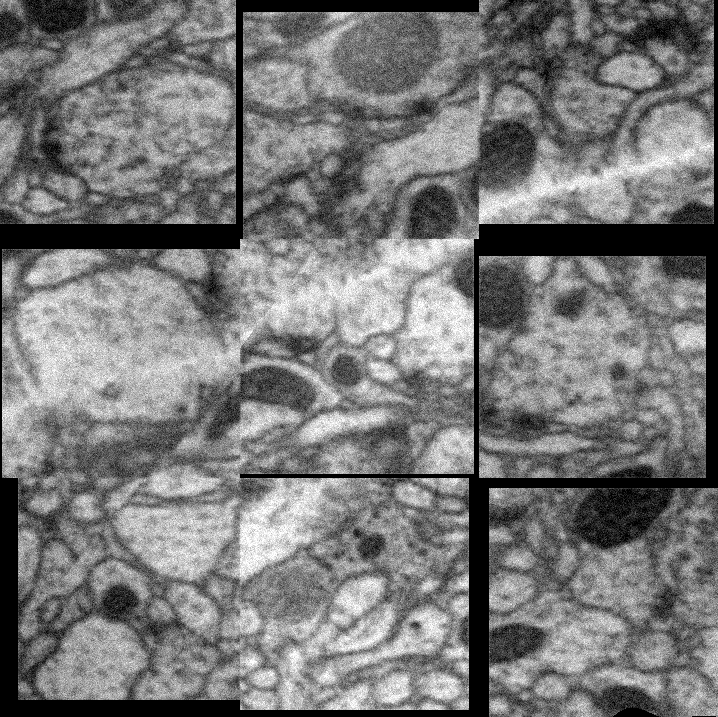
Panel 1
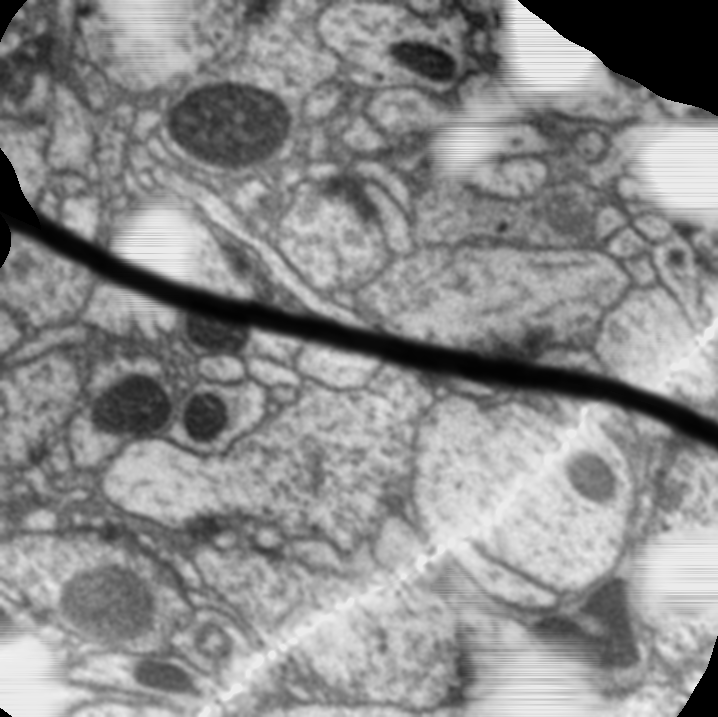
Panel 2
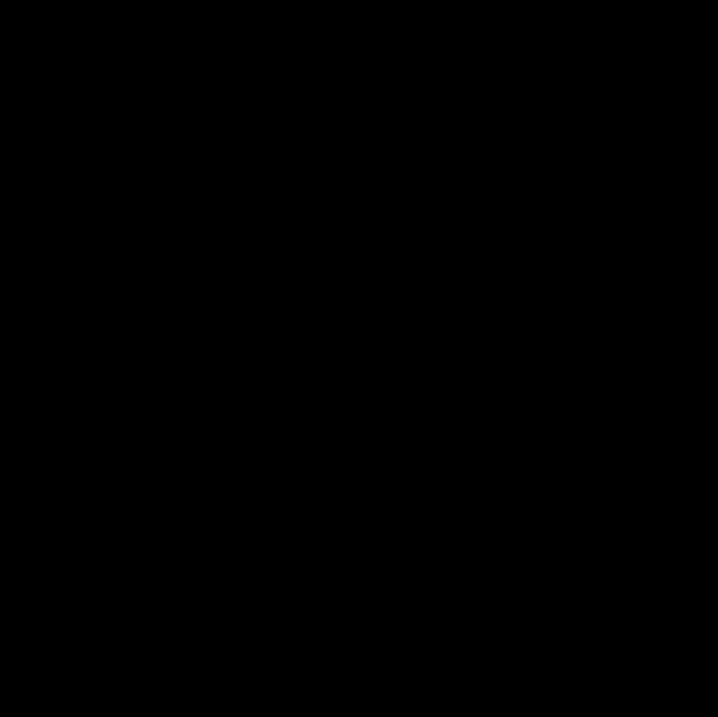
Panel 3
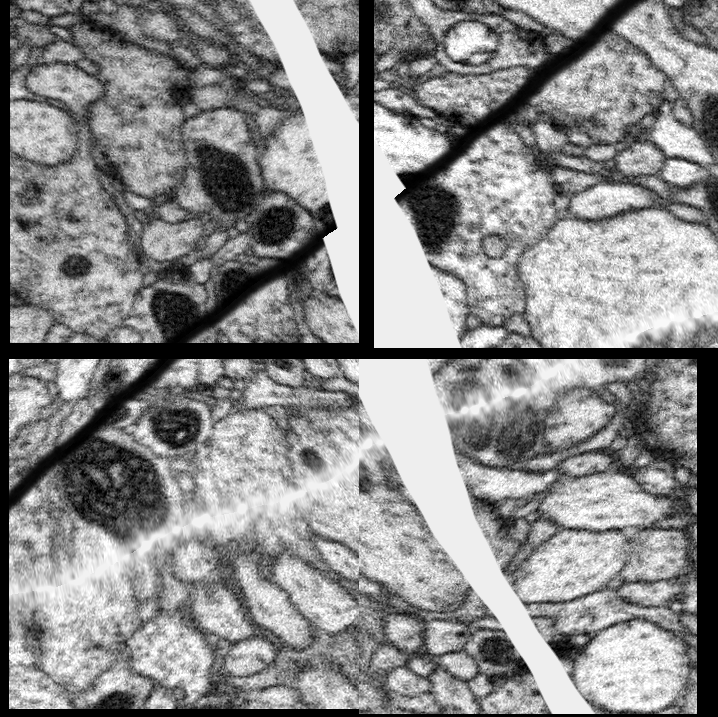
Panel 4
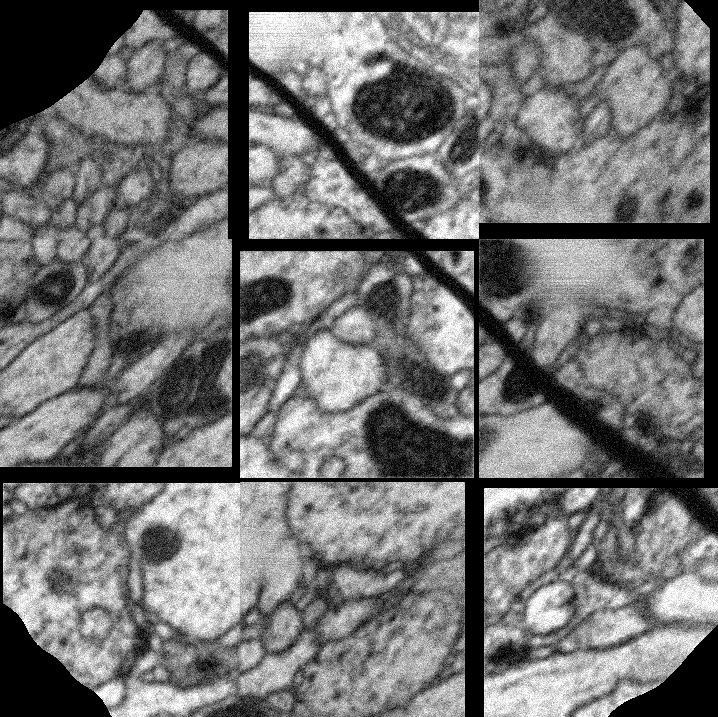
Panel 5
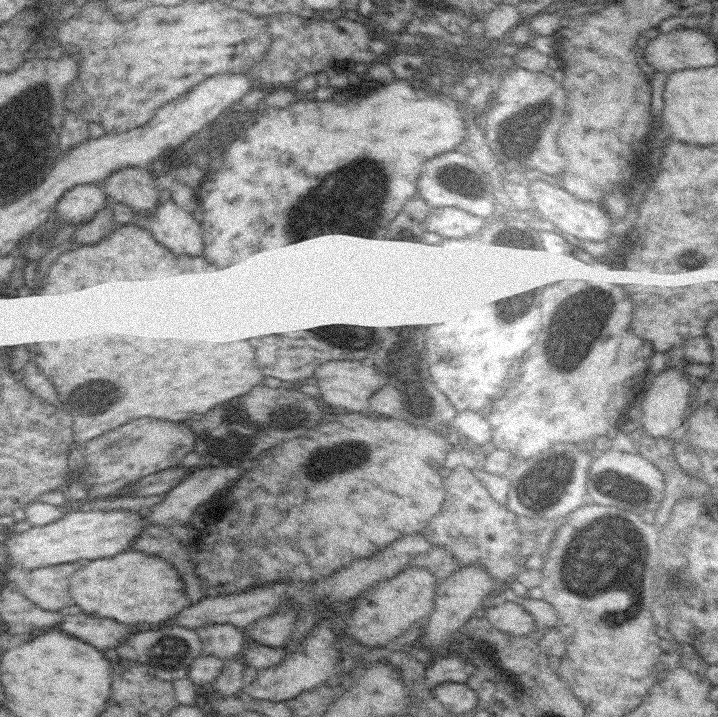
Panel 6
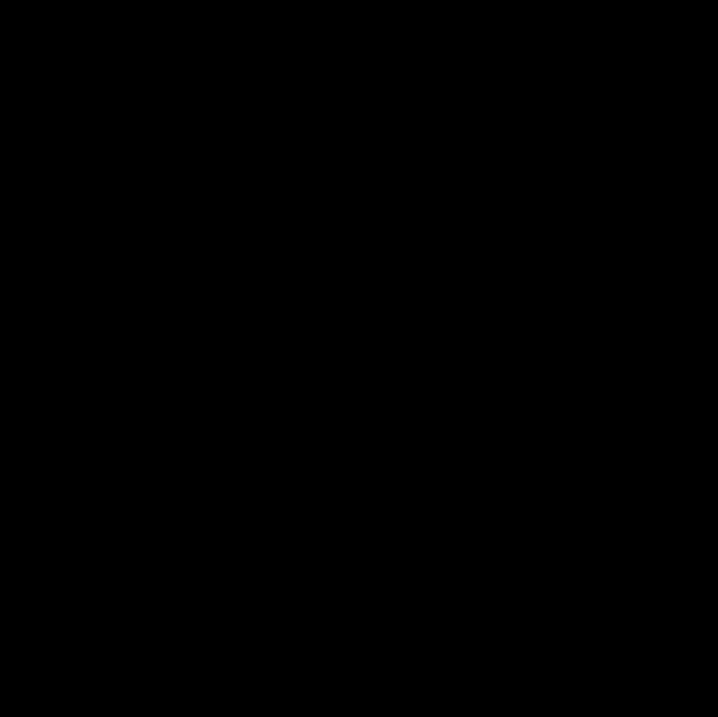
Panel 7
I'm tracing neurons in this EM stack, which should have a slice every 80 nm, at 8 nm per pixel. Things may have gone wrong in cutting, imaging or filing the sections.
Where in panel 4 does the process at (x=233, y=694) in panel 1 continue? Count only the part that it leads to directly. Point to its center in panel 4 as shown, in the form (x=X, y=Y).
(x=453, y=699)

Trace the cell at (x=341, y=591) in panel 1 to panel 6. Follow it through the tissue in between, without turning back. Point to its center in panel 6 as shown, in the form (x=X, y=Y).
(x=382, y=615)

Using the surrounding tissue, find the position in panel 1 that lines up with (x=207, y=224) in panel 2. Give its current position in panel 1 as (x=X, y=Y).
(x=573, y=427)

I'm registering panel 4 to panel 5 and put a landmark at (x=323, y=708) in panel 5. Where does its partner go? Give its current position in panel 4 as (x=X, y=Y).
(x=650, y=75)

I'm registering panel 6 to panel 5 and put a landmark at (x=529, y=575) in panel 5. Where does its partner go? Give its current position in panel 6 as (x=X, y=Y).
(x=324, y=30)

